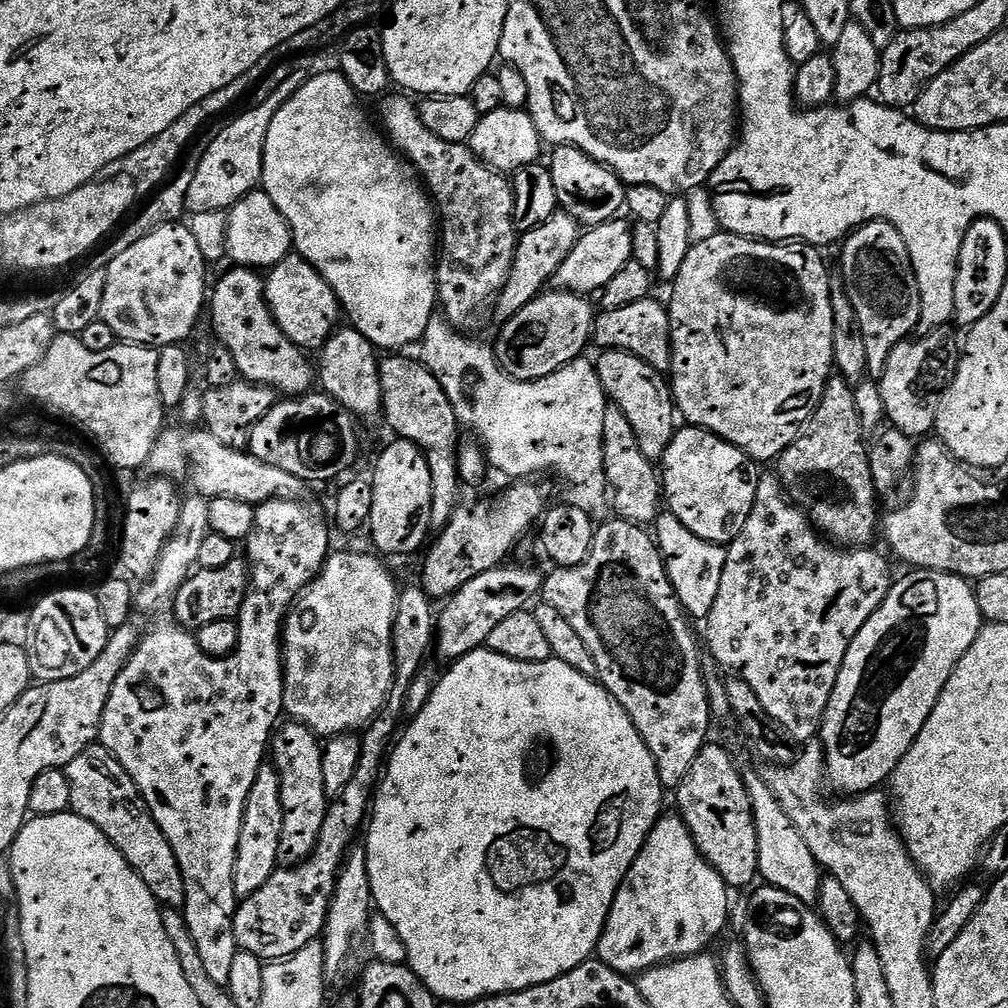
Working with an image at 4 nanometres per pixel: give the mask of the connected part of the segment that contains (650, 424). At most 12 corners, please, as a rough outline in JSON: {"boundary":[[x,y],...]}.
{"boundary":[[617,348],[594,363],[642,454],[663,461],[678,431],[665,373]]}

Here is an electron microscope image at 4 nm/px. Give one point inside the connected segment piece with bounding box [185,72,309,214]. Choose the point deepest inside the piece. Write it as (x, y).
(232, 166)

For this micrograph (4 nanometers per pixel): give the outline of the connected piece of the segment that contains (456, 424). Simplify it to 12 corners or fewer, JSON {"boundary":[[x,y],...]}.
{"boundary":[[419,359],[380,360],[382,420],[430,466],[430,522],[462,503],[462,425]]}

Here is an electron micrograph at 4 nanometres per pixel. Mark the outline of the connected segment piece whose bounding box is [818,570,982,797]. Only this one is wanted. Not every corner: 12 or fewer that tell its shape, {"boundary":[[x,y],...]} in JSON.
{"boundary":[[912,570],[858,630],[818,739],[836,794],[879,789],[982,627]]}

